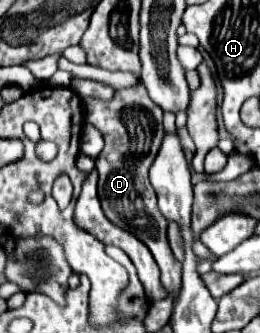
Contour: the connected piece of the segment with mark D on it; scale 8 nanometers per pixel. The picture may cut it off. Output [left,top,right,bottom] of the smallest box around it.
[81,82,181,294]

